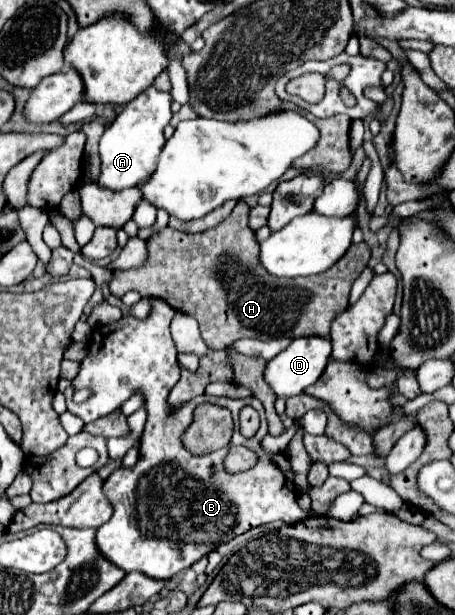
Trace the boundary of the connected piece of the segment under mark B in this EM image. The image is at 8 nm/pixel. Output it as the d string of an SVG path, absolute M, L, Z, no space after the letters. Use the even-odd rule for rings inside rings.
M152 299L154 307L152 307L152 315L148 317L148 321L136 321L136 319L128 319L122 317L116 323L104 325L104 327L96 327L92 331L92 339L88 343L90 353L88 357L80 363L80 371L78 375L72 379L72 385L64 391L66 395L66 405L68 411L78 415L84 423L96 421L100 417L106 416L111 412L120 409L122 403L138 389L142 391L144 399L146 399L146 409L148 409L148 421L140 439L140 459L132 469L116 469L106 481L104 481L104 495L110 501L110 505L114 507L112 517L96 529L96 545L98 551L116 567L120 567L126 573L132 571L140 571L152 579L172 579L174 575L186 571L194 561L198 561L200 557L204 557L206 553L210 553L212 549L216 549L218 545L230 541L232 537L258 527L258 525L266 525L272 521L284 521L284 523L298 523L304 517L308 517L306 511L302 511L296 503L298 491L294 487L294 475L290 471L290 463L288 459L280 453L280 455L266 455L260 449L260 439L268 433L266 429L266 417L264 417L264 407L260 401L256 401L254 397L248 399L220 399L220 397L196 397L188 403L184 403L180 409L176 409L174 413L168 407L168 393L170 389L178 383L180 379L180 365L176 361L176 347L174 341L170 337L170 321L174 317L174 309L164 303L162 299ZM80 389L90 389L92 395L84 401L84 403L74 403L72 395ZM200 403L214 403L220 407L230 409L232 419L234 419L234 435L230 439L230 443L218 451L212 451L208 455L190 455L188 449L182 445L182 435L188 429L188 425L192 423L192 411L196 409L196 405ZM246 405L252 405L258 413L260 413L260 429L254 437L246 439L242 437L240 429L238 429L238 411ZM234 445L244 445L248 449L252 449L258 455L258 463L242 473L228 473L224 469L224 457L226 457L226 449L234 447ZM210 467L216 467L216 473L210 473Z

